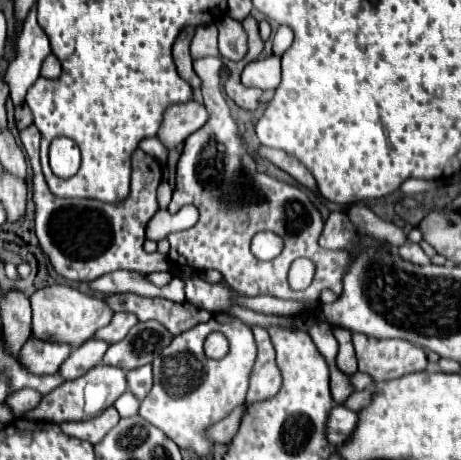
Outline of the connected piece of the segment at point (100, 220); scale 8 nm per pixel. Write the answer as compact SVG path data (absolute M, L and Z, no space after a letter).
M28 125L20 133L22 145L30 159L30 167L34 171L32 177L32 201L36 205L34 225L36 237L40 241L42 251L50 257L56 273L72 281L94 281L112 271L134 271L134 273L154 273L154 271L168 271L168 257L160 253L146 253L144 251L144 229L154 213L160 209L156 201L156 189L160 185L162 169L160 163L138 149L134 153L134 173L132 173L132 187L130 187L130 201L118 209L118 205L102 205L100 201L82 201L82 199L58 199L50 193L38 159L38 129Z

